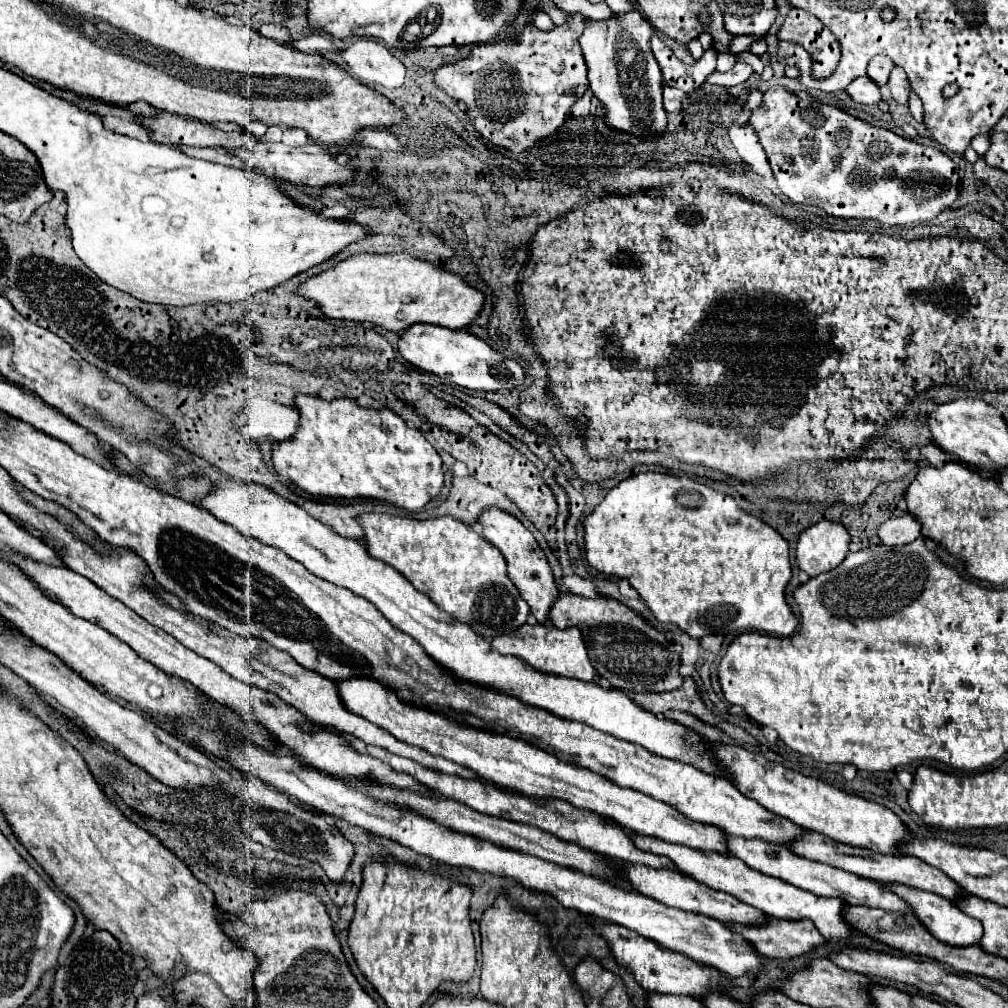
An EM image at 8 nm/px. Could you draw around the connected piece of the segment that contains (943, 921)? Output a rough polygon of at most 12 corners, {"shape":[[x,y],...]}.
{"shape":[[882,884],[950,946],[972,946],[982,924],[926,890]]}

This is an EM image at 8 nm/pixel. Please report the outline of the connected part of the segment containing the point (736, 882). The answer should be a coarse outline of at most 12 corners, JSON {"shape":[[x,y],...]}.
{"shape":[[630,832],[638,850],[778,918],[810,918],[824,938],[858,934],[846,902],[766,878],[734,856]]}

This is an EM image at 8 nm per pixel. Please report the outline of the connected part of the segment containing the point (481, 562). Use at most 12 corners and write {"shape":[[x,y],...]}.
{"shape":[[360,514],[366,552],[482,636],[530,610],[450,516]]}

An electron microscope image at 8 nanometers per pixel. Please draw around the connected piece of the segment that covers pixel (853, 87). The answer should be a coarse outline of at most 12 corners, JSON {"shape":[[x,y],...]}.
{"shape":[[866,74],[846,86],[846,94],[858,104],[878,104],[878,86]]}

